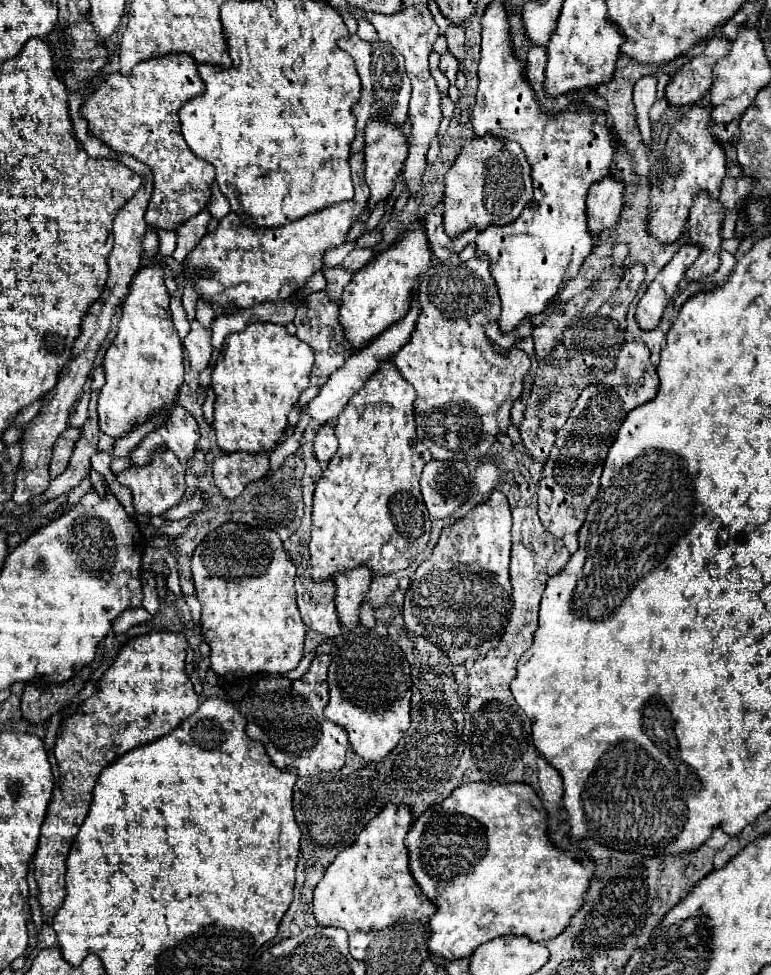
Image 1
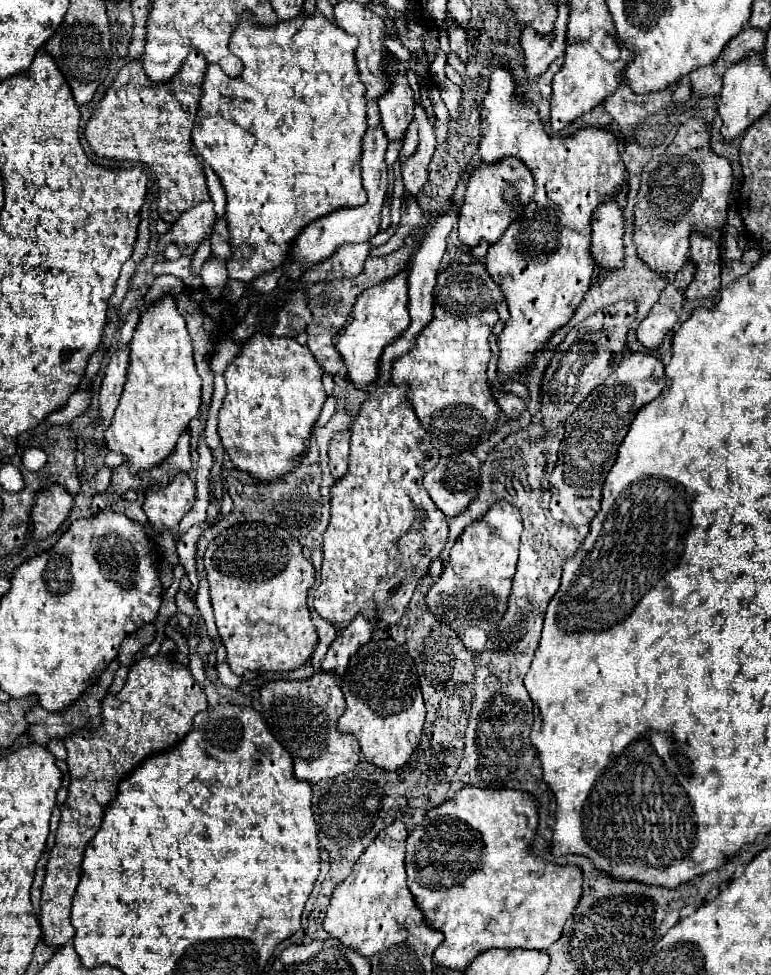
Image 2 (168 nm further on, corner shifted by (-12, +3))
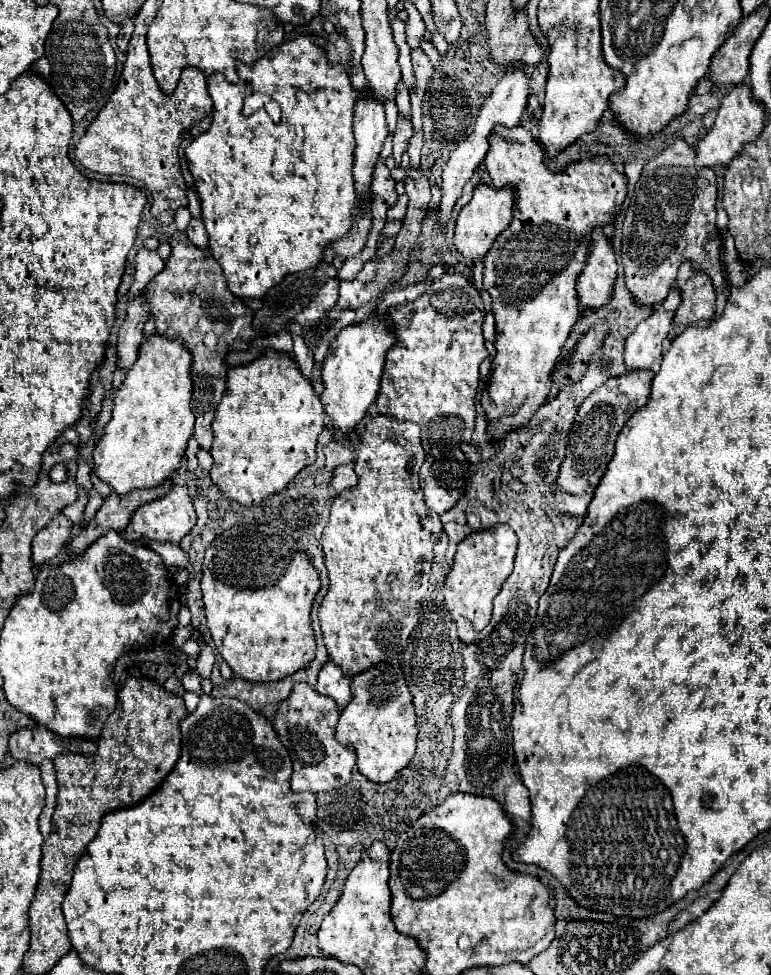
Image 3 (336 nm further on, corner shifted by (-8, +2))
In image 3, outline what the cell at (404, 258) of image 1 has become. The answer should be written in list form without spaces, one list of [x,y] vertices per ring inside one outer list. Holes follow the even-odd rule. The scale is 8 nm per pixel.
[[[371,314],[361,324],[343,328],[339,336],[331,342],[321,368],[321,378],[323,378],[321,404],[325,406],[325,412],[331,416],[333,438],[337,442],[341,444],[349,442],[351,432],[355,432],[367,408],[375,402],[379,394],[383,360],[391,344],[395,344],[395,336],[389,332],[387,318],[379,318],[375,314]]]

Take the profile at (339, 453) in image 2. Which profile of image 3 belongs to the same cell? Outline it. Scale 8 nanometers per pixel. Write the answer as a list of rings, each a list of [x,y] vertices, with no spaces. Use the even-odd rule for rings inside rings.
[[[343,464],[335,470],[333,474],[333,480],[331,480],[331,486],[341,492],[341,490],[349,490],[353,486],[357,486],[357,476],[355,476],[355,470],[353,470],[353,464]]]

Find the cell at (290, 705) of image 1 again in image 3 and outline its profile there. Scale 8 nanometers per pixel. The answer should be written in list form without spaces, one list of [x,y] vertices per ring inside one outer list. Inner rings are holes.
[[[297,684],[291,696],[279,704],[273,726],[275,732],[279,734],[279,740],[293,756],[291,788],[295,792],[309,790],[313,794],[319,794],[339,790],[349,784],[357,756],[353,748],[343,746],[335,740],[337,718],[339,718],[337,704],[329,696],[319,694],[307,684]]]

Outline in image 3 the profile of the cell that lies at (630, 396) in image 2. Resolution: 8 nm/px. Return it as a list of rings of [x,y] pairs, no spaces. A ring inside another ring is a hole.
[[[635,370],[625,376],[607,380],[599,390],[595,390],[579,408],[575,424],[569,436],[569,454],[561,464],[561,474],[557,478],[555,500],[557,508],[569,516],[585,516],[587,504],[593,500],[593,492],[607,470],[609,460],[613,458],[613,448],[617,440],[617,432],[625,426],[631,414],[643,408],[649,400],[653,372],[651,370]]]

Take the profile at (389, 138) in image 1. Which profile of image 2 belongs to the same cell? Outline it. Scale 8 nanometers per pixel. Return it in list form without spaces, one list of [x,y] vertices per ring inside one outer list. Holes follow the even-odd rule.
[[[391,63],[385,69],[391,75],[393,87],[377,101],[381,111],[381,125],[389,141],[403,141],[405,131],[413,121],[415,99],[405,77],[405,67],[399,63]]]

